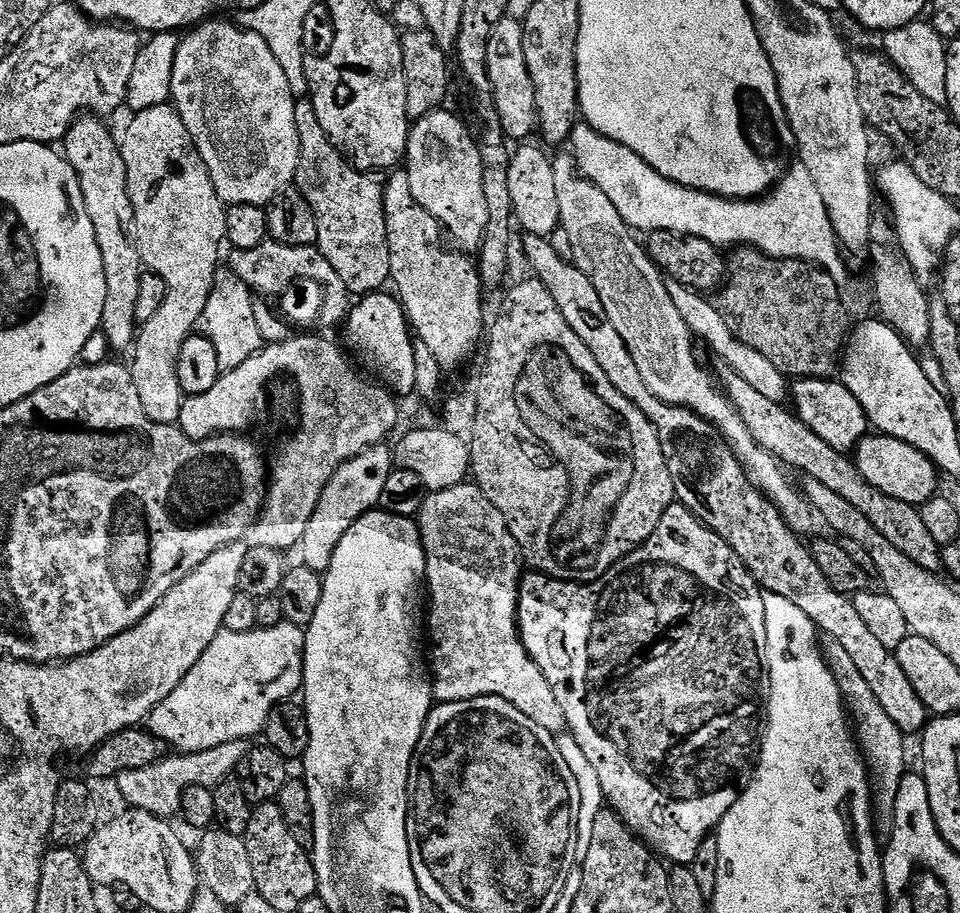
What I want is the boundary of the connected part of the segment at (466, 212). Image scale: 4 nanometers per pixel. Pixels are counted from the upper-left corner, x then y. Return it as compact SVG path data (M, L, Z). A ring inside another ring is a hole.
M449 110L428 112L419 117L411 125L408 133L408 154L406 171L410 178L410 186L414 198L444 229L449 237L457 240L459 247L465 253L476 254L484 247L484 235L488 232L488 207L486 206L486 190L482 190L482 170L484 163L480 157L480 145L477 137L468 133L468 128Z

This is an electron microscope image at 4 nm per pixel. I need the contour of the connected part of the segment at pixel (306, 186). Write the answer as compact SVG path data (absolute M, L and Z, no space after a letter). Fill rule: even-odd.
M297 99L294 122L300 139L300 161L294 184L314 210L318 222L315 247L338 270L338 278L346 282L349 293L357 292L360 298L379 293L383 289L380 287L392 278L384 213L385 177L379 171L361 172L332 145L326 130L322 130L322 122L318 122L311 99Z

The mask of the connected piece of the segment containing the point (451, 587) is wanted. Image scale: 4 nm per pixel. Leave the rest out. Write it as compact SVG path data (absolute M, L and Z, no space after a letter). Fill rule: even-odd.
M465 482L450 490L429 492L418 523L426 558L426 636L432 639L430 676L433 697L441 704L449 704L483 696L500 696L510 702L510 706L522 710L526 718L534 718L542 730L563 733L566 728L565 705L520 641L516 607L520 601L522 553L514 534L510 534L506 518L475 483Z

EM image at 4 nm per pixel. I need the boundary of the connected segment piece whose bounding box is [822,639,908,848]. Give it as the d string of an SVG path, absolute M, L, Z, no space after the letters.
M825 639L822 644L822 655L828 669L834 674L838 682L840 696L844 699L844 707L851 718L854 734L860 746L869 774L869 788L872 791L873 828L876 832L876 844L885 848L894 830L894 806L897 804L898 789L902 778L907 775L905 735L898 730L894 722L887 717L886 710L874 698L873 692L862 678L862 673L856 669L855 663L850 659L850 653L839 642Z

